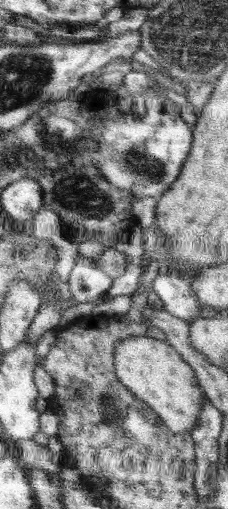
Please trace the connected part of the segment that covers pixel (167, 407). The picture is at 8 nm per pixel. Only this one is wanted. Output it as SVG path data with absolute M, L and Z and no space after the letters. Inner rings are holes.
M143 337L123 340L115 348L115 375L138 399L147 403L173 432L191 432L197 426L205 399L193 368L165 341Z

